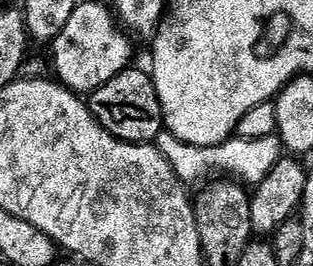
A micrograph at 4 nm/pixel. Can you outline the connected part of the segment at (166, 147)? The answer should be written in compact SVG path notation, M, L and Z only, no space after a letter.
M163 130L154 144L164 154L165 160L172 166L178 179L186 184L219 174L238 179L250 186L257 186L267 176L272 166L281 160L284 150L277 135L252 140L234 136L214 147L198 147L180 142L172 133Z

